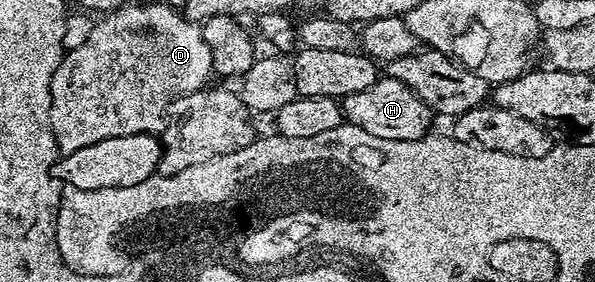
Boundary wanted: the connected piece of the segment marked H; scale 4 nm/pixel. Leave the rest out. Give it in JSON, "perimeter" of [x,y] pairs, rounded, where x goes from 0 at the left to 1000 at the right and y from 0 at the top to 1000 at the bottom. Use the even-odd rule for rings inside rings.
{"perimeter":[[[645,266],[629,291],[615,323],[595,323],[575,351],[578,429],[588,443],[600,443],[608,465],[622,479],[635,479],[635,493],[669,493],[671,500],[694,500],[721,482],[729,426],[729,404],[703,337],[682,294],[669,294],[669,280]]]}

